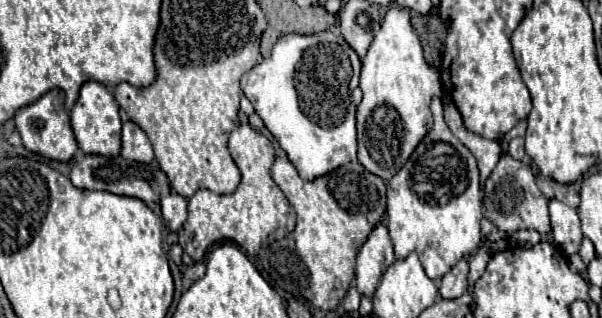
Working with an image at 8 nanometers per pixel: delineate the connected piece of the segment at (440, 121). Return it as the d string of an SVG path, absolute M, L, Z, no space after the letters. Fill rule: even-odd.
M434 98L430 108L434 126L420 140L408 162L386 184L386 214L396 258L416 252L428 278L440 280L462 256L476 252L480 244L482 208L476 158L448 130L442 100Z

